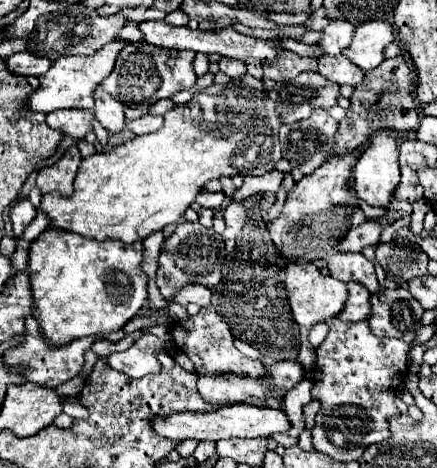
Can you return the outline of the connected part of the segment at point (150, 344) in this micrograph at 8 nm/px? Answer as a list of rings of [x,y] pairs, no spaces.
[[[141,335],[141,345],[135,343],[131,349],[127,349],[125,353],[112,353],[107,359],[107,363],[111,368],[141,379],[149,373],[159,373],[161,365],[155,357],[155,351],[165,349],[167,343],[161,339],[155,339],[153,335]]]

